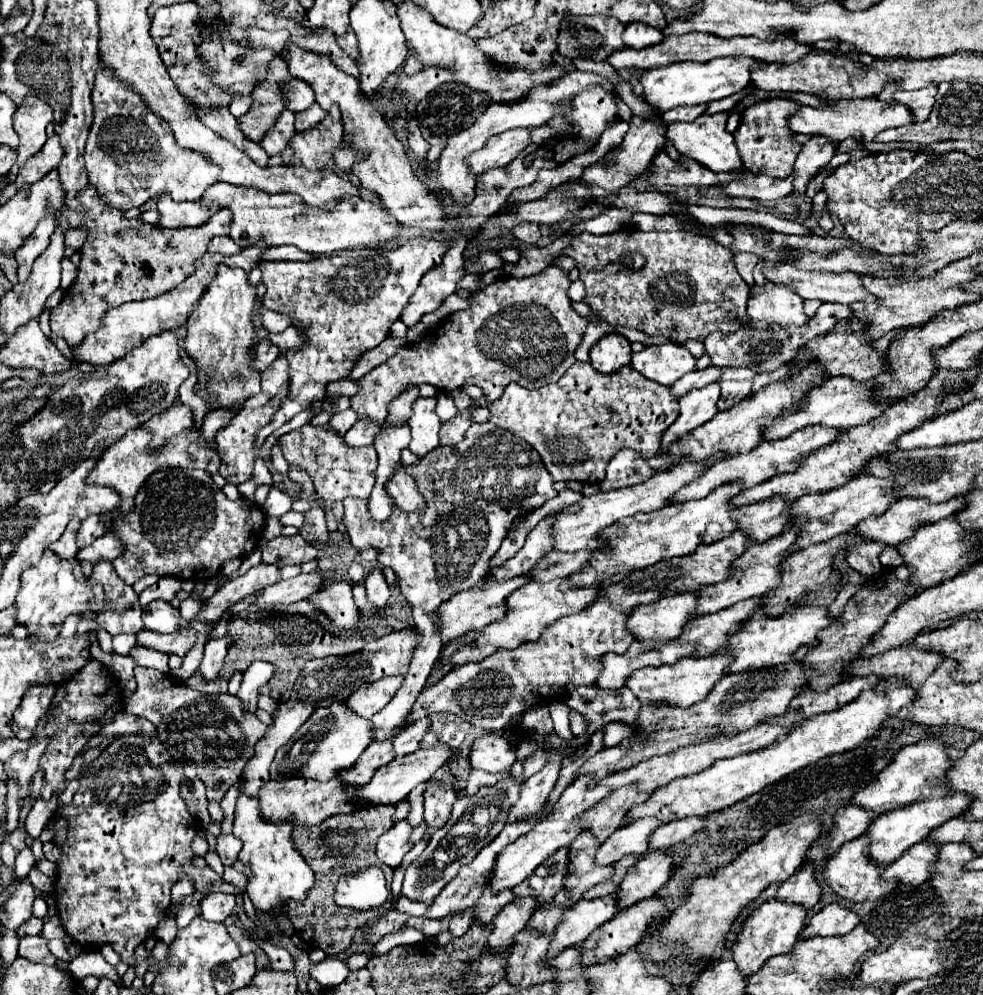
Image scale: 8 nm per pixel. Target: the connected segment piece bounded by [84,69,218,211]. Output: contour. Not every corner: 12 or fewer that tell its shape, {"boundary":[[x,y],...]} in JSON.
{"boundary":[[98,69],[84,159],[116,209],[194,201],[218,167],[110,69]]}

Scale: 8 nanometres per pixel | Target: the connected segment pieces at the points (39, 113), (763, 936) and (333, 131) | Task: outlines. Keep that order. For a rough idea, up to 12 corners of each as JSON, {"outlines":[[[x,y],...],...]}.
{"outlines":[[[26,97],[14,113],[14,169],[46,143],[52,107]],[[776,899],[752,911],[732,945],[742,977],[788,953],[804,907]],[[338,107],[268,163],[330,167],[344,137]]]}

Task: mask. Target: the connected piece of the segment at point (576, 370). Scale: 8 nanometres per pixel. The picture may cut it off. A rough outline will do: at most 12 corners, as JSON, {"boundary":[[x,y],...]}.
{"boundary":[[578,361],[510,383],[488,421],[554,481],[598,485],[614,451],[646,459],[678,417],[670,387]]}

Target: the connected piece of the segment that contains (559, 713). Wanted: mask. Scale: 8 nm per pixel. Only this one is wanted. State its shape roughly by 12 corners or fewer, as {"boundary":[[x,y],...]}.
{"boundary":[[564,701],[550,703],[554,731],[570,739],[570,707]]}

